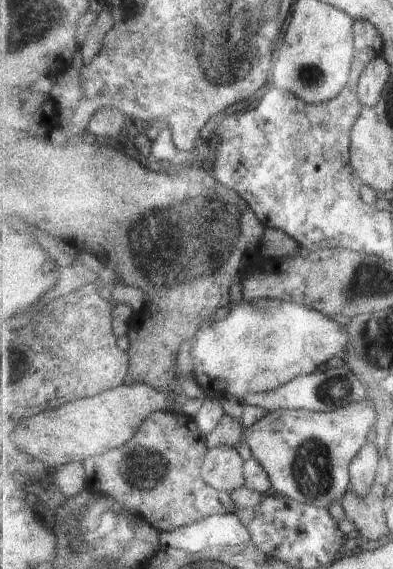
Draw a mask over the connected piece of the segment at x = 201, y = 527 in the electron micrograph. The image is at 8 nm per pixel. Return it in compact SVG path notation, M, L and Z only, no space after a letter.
M212 515L200 519L190 527L162 533L162 539L164 545L202 551L212 545L242 545L250 541L252 535L238 515Z

